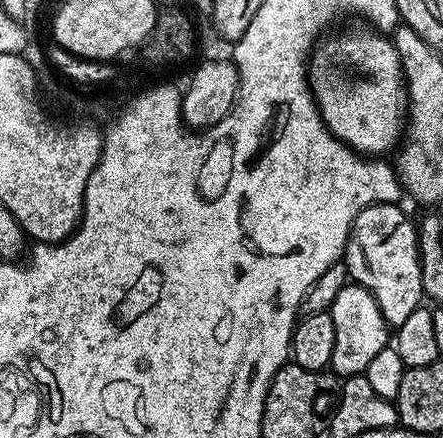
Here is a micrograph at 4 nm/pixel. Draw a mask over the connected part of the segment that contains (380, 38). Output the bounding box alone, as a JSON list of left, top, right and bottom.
[309,27,409,157]

